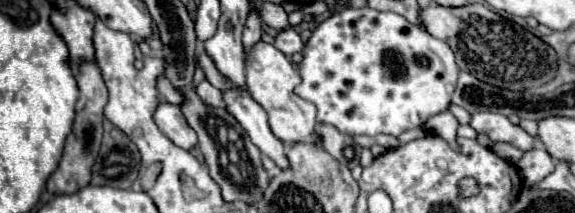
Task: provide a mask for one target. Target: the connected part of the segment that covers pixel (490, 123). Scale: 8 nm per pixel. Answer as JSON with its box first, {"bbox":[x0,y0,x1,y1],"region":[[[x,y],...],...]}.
{"bbox":[469,113,535,151],"region":[[[473,113],[469,125],[477,133],[485,133],[491,141],[507,141],[523,151],[531,149],[535,141],[521,127],[513,125],[505,115],[499,113]]]}

